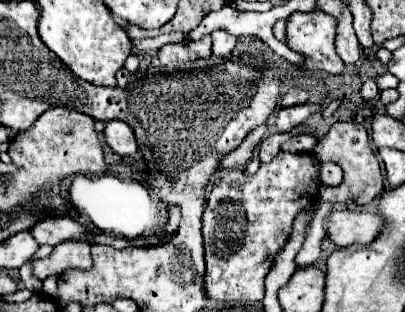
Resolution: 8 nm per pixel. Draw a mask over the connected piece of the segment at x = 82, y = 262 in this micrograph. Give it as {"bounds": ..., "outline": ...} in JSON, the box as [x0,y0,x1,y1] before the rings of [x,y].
{"bounds":[32,241,92,281],"outline":[[[66,241],[62,245],[56,245],[54,251],[46,259],[32,261],[32,275],[38,281],[44,281],[46,277],[54,275],[60,277],[62,273],[70,269],[90,269],[92,257],[90,257],[90,243],[88,241]]]}

